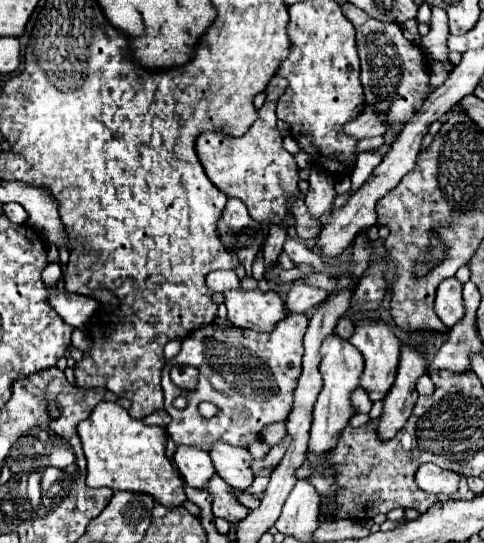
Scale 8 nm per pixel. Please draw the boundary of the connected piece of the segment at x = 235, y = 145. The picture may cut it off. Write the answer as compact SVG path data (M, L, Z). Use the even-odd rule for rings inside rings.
M273 76L269 86L265 88L267 102L257 110L257 120L249 126L247 134L239 138L231 138L221 130L205 130L197 142L195 150L205 168L207 178L229 198L239 198L247 206L251 218L261 224L281 222L287 214L285 200L287 194L297 192L299 182L299 168L297 162L287 150L283 148L283 138L277 130L277 116L275 106L277 98L283 94L287 86L285 78Z

